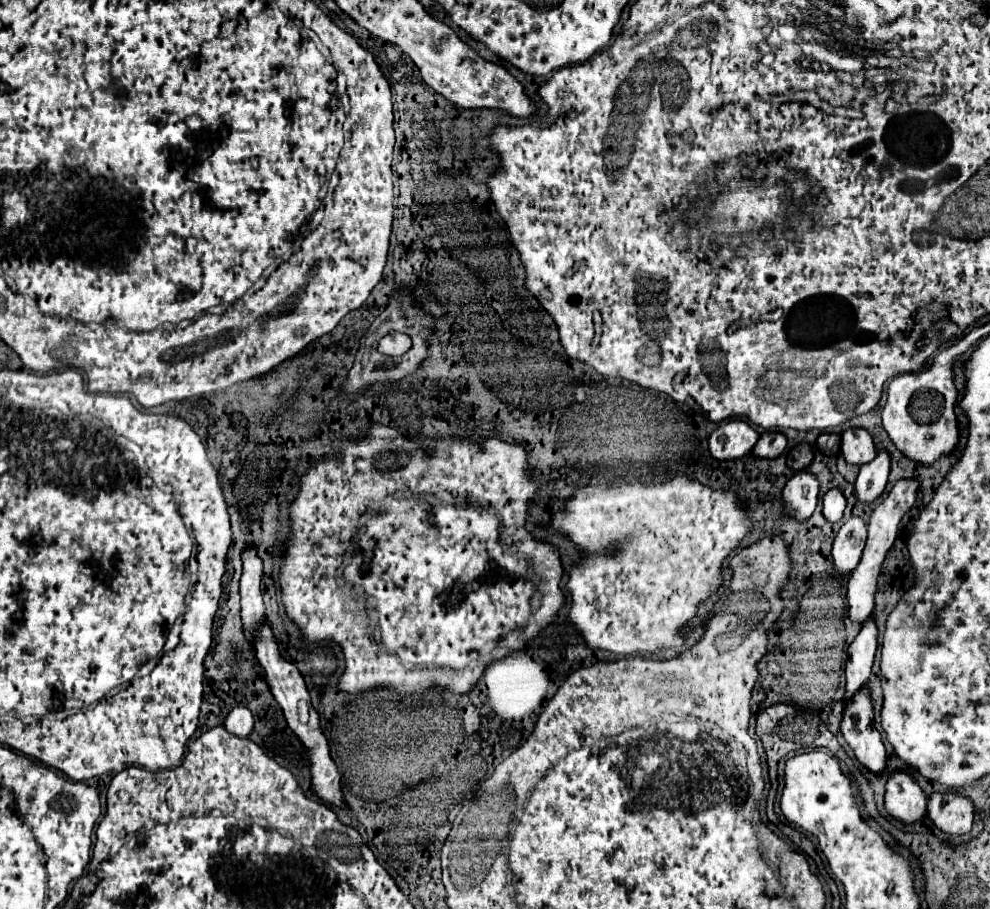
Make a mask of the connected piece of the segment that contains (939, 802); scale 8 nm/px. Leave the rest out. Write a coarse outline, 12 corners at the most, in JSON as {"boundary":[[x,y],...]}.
{"boundary":[[932,793],[926,815],[938,829],[964,835],[974,805],[960,793]]}

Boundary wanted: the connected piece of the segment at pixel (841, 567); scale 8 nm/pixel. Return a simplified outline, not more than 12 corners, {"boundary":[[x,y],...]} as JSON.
{"boundary":[[842,523],[832,549],[836,573],[856,569],[866,523]]}

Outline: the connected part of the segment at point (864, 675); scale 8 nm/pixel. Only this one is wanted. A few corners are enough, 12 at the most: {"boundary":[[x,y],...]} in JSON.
{"boundary":[[862,623],[848,649],[846,697],[870,677],[878,627]]}

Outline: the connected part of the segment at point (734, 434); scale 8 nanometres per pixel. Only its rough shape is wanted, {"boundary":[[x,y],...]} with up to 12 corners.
{"boundary":[[728,421],[710,435],[720,461],[752,451],[760,435],[746,421]]}

